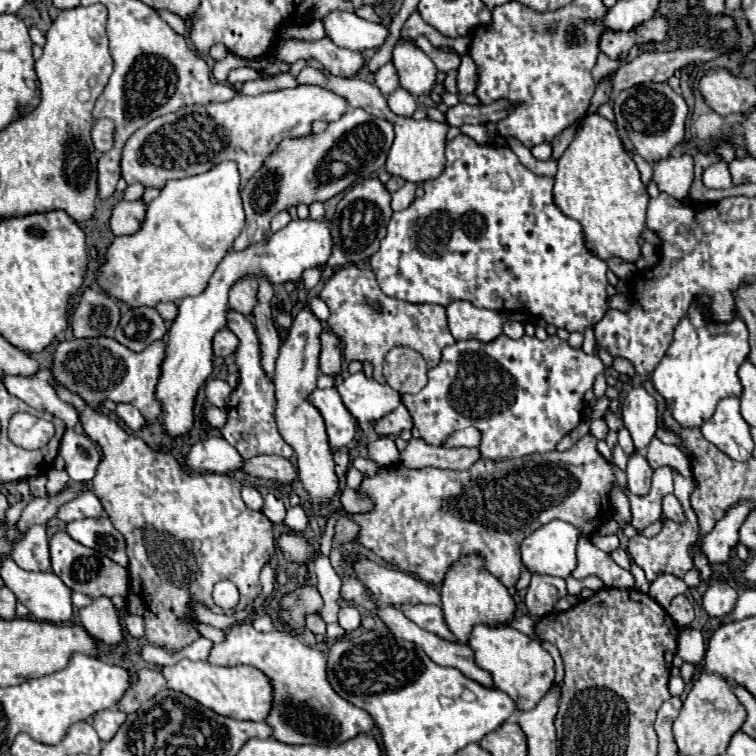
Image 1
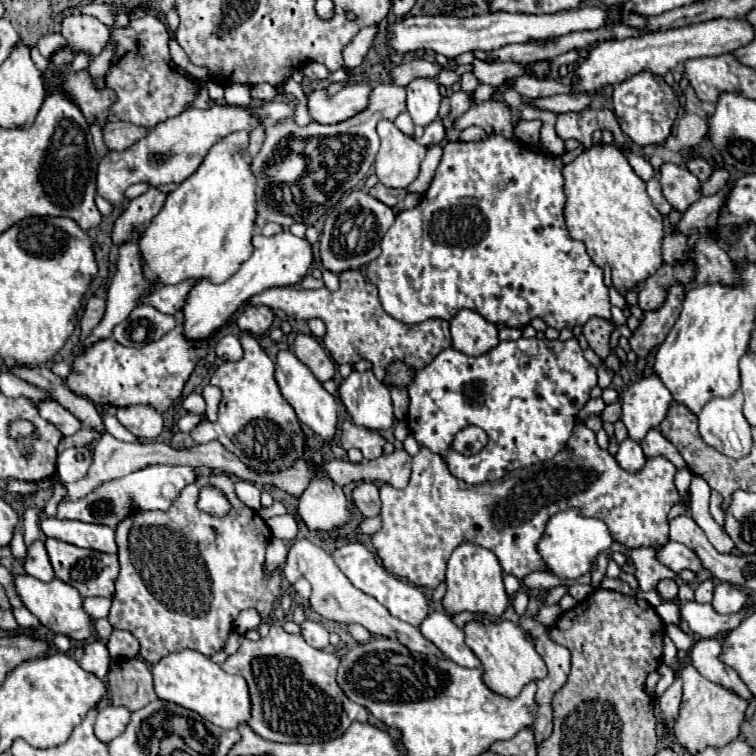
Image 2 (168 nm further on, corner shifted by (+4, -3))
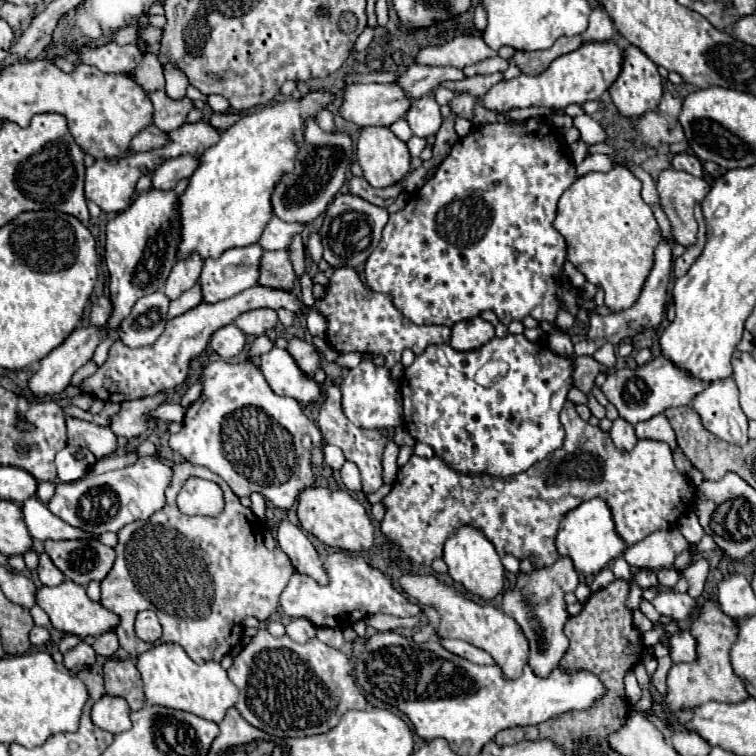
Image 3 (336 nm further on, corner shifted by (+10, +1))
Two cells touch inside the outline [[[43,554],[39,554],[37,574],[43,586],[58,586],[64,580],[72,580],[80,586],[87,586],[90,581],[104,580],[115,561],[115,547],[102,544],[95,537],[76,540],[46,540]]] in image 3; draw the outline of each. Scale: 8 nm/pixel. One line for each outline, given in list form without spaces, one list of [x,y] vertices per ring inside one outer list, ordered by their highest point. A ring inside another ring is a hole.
[[[95,537],[76,540],[46,540],[44,551],[56,568],[80,586],[104,580],[115,561],[115,547],[102,544]]]
[[[46,551],[43,552],[43,554],[39,554],[37,574],[42,585],[48,587],[58,586],[58,584],[67,579],[66,576],[63,576],[62,572],[56,568],[56,565],[52,562],[50,556],[46,554]]]

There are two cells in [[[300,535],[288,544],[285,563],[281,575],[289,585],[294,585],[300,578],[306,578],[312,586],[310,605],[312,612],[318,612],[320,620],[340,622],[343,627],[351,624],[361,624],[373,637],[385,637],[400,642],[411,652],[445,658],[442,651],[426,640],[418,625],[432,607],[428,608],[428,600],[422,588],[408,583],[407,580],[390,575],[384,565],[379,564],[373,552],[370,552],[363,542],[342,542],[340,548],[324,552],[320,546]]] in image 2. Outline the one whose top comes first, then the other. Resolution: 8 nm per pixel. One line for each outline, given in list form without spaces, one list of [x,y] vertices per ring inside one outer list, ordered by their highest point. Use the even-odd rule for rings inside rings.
[[[300,535],[288,544],[285,563],[280,567],[281,575],[284,582],[288,580],[288,586],[290,587],[300,578],[306,578],[312,586],[309,606],[312,606],[312,612],[316,611],[320,614],[318,616],[320,620],[324,620],[326,623],[330,623],[328,620],[334,620],[334,622],[344,624],[343,627],[351,624],[361,624],[373,637],[390,638],[400,642],[411,652],[445,658],[438,647],[422,636],[419,628],[408,624],[408,622],[403,622],[403,620],[396,619],[396,616],[392,616],[388,608],[382,606],[378,600],[356,588],[334,563],[330,551],[324,552],[320,546],[316,546],[310,540],[302,537],[303,535]]]
[[[348,541],[340,544],[344,546],[340,546],[340,548],[336,548],[336,550],[330,550],[332,559],[356,588],[360,589],[361,592],[366,592],[366,594],[372,596],[373,599],[378,600],[382,606],[388,608],[392,616],[396,616],[396,619],[403,620],[403,622],[408,622],[408,624],[416,627],[424,621],[424,618],[428,616],[428,613],[430,613],[433,608],[428,608],[428,600],[426,600],[426,596],[422,594],[422,592],[426,592],[424,592],[422,588],[408,583],[405,579],[390,575],[386,568],[384,568],[384,565],[379,564],[375,559],[373,552],[370,552],[370,550],[363,545],[363,542]]]

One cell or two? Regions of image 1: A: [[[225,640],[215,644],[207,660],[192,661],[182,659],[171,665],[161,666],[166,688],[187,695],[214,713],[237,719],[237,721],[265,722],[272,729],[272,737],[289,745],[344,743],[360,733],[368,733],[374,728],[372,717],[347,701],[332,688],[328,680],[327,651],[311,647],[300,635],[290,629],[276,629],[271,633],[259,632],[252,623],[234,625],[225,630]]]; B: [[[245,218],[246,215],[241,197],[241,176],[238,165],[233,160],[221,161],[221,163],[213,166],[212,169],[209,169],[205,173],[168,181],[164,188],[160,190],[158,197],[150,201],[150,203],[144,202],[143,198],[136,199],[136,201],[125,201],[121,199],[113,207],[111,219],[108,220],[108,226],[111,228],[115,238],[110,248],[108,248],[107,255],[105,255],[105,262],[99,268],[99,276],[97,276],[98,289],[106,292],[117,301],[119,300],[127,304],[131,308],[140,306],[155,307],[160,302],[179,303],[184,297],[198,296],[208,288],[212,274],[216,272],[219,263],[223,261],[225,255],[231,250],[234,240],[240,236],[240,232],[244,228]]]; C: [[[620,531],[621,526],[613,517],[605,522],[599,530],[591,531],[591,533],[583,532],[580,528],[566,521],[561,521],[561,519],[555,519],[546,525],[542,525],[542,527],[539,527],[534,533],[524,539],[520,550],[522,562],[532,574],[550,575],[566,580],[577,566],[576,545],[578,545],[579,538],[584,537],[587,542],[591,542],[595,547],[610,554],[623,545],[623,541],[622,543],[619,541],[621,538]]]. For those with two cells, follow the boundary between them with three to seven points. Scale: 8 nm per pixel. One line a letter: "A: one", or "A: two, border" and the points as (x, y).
A: two, border (206, 660), (223, 666), (255, 666), (267, 678), (271, 687), (271, 707), (265, 722)
B: two, border (147, 203), (145, 216), (138, 230), (132, 234), (115, 237)
C: two, border (619, 535), (617, 533), (601, 534), (597, 535), (591, 542)

